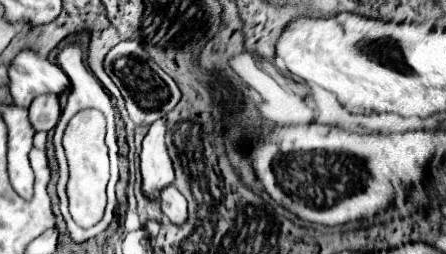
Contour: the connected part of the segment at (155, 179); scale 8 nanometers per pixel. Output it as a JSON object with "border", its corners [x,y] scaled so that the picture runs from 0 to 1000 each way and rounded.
{"border":[[[354,472],[336,496],[336,520],[323,535],[318,559],[318,598],[314,598],[314,677],[318,677],[318,764],[327,772],[327,787],[354,795],[359,756],[381,732],[390,717],[390,669],[386,669],[386,638],[381,614],[372,598],[372,567],[368,567],[368,528],[372,528],[372,472]]]}

